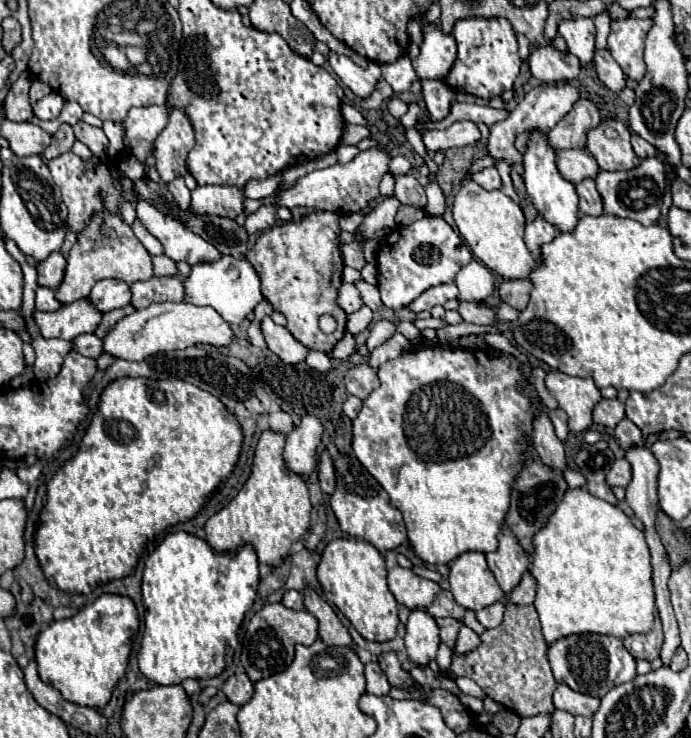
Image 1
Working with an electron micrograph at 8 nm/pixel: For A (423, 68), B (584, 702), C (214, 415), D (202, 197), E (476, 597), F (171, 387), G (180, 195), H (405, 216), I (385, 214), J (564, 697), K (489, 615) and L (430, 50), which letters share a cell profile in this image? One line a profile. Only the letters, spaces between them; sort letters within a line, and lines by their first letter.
A L
B J
C F
D
E
G
H
I
K

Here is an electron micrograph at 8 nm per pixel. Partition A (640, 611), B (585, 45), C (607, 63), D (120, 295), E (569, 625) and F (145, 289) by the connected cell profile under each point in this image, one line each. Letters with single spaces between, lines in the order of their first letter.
A E
B
C
D
F

